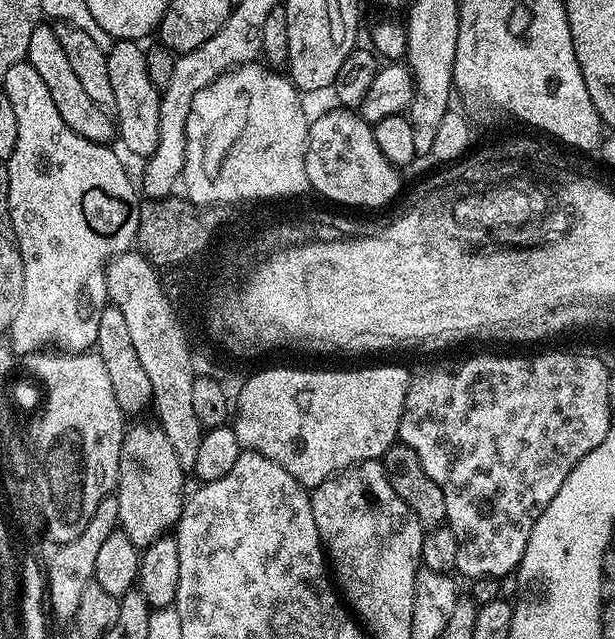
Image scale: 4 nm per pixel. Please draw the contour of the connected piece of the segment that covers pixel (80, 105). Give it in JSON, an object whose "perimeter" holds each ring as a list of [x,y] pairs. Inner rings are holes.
{"perimeter":[[[41,22],[33,30],[33,38],[29,38],[29,50],[25,60],[33,66],[33,70],[37,70],[37,74],[41,74],[41,82],[49,86],[49,94],[53,94],[53,103],[57,105],[61,118],[65,118],[65,126],[69,126],[69,130],[98,144],[110,145],[116,139],[114,119],[104,109],[99,108],[97,102],[89,98],[89,94],[85,94],[81,81],[74,76],[69,66],[69,57],[65,55],[65,49],[61,46],[58,31],[50,23]]]}

